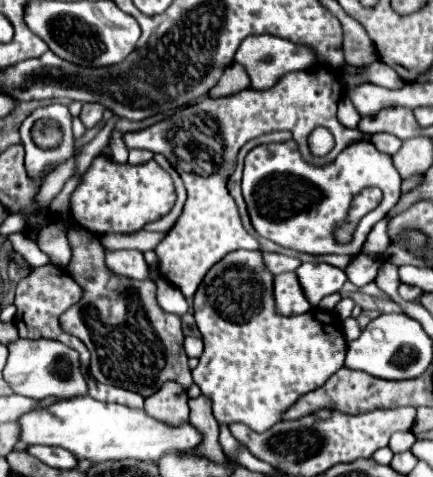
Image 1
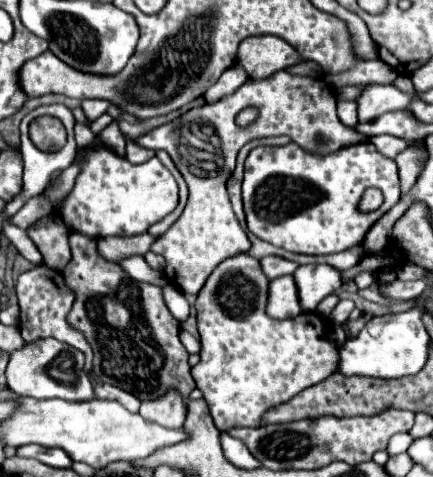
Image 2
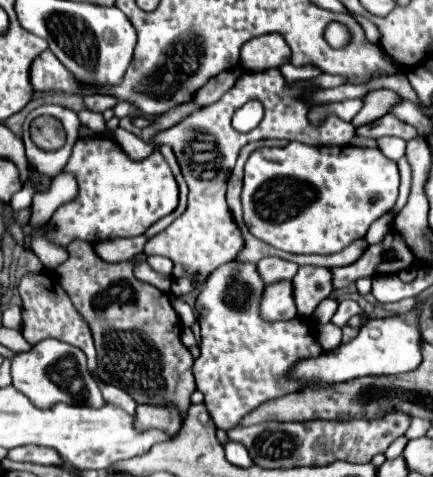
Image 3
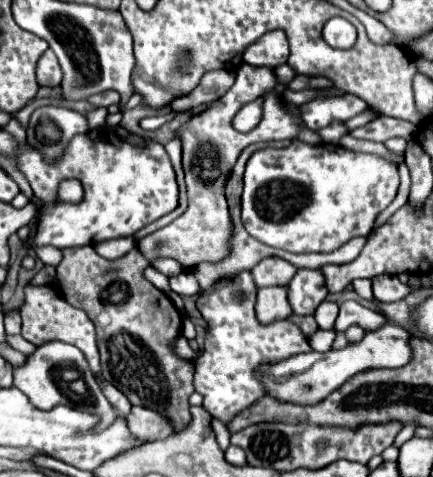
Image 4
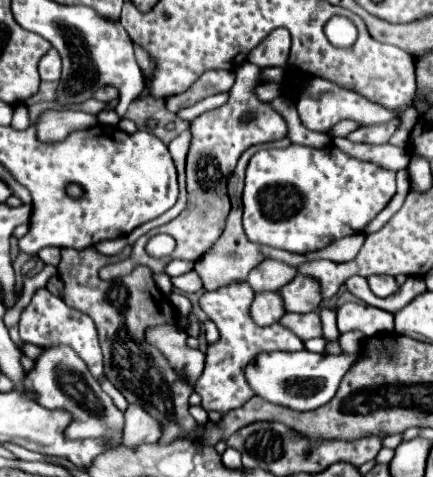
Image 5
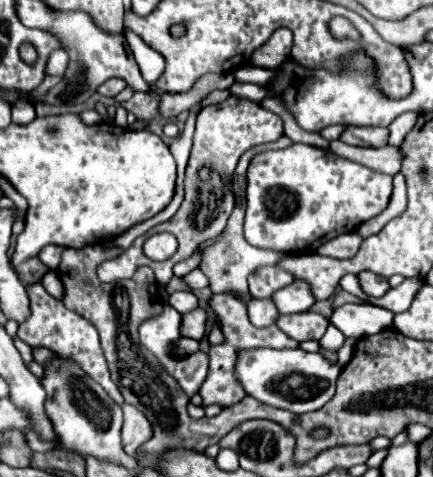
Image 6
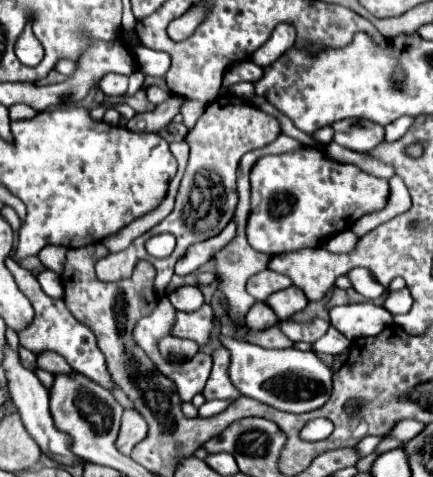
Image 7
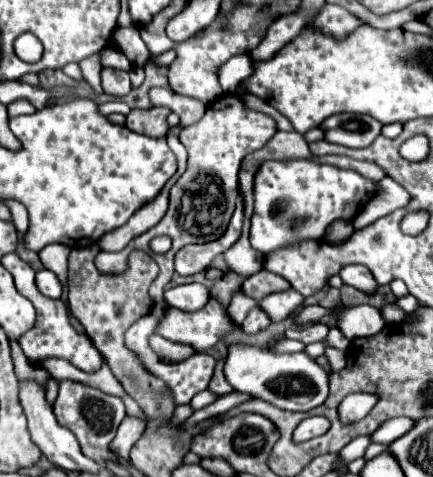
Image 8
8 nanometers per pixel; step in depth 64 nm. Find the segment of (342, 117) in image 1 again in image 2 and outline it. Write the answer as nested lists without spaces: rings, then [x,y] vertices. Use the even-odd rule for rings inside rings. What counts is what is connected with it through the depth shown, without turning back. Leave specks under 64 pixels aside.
[[[340,100],[338,102],[338,118],[346,124],[346,126],[355,127],[358,123],[356,102],[348,102],[348,100]]]

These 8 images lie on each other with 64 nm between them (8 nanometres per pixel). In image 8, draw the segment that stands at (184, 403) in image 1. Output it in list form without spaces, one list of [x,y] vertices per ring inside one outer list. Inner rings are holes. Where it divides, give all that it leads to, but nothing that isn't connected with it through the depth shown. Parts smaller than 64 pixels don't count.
[[[126,416],[118,428],[116,438],[110,442],[110,450],[114,454],[118,454],[120,458],[128,458],[130,448],[140,440],[140,436],[144,434],[144,422],[138,418],[130,418]]]

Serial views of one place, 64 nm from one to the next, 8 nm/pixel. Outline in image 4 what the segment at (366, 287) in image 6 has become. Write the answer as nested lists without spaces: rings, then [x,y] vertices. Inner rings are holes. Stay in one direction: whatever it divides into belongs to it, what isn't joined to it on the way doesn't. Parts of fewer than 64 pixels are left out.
[[[376,276],[372,278],[372,288],[376,294],[378,302],[396,302],[402,300],[404,296],[408,296],[410,288],[406,284],[400,284],[396,276]]]

